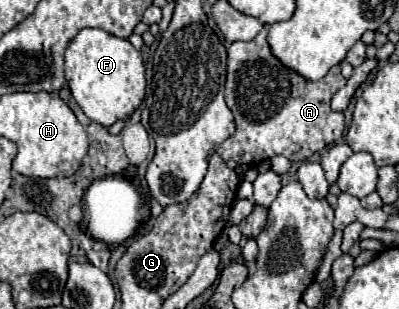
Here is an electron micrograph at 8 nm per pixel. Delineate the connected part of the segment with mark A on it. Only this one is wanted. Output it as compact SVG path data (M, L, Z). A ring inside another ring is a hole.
M264 25L264 29L256 35L256 39L252 41L236 41L230 45L228 49L228 75L226 75L226 103L236 119L236 133L232 137L228 137L218 149L216 153L228 161L234 159L240 165L258 165L264 159L270 159L274 155L284 155L286 159L294 161L294 163L302 163L310 157L314 157L316 153L320 153L322 149L326 149L328 145L336 143L344 129L344 113L340 111L332 111L330 109L330 99L332 95L346 85L346 79L340 75L340 67L332 67L328 71L326 77L318 79L318 81L308 81L304 79L300 73L292 71L290 67L282 65L278 61L278 57L274 57L270 45L268 45L268 29L270 25Z

